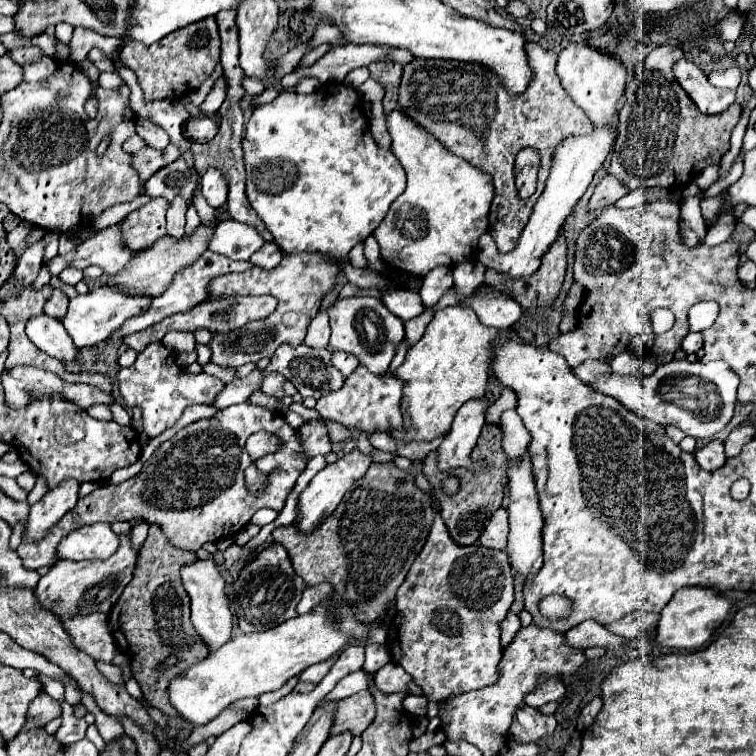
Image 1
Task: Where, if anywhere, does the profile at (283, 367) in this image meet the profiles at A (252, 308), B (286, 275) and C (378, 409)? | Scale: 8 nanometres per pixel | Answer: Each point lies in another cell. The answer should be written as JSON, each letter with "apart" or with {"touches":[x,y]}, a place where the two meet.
{"A":"apart","B":{"touches":[288,345]},"C":{"touches":[332,391]}}

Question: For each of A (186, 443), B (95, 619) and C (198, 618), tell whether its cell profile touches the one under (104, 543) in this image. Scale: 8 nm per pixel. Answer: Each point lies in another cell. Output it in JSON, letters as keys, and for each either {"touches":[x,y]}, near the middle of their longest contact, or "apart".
{"A":{"touches":[75,529]},"B":"apart","C":"apart"}

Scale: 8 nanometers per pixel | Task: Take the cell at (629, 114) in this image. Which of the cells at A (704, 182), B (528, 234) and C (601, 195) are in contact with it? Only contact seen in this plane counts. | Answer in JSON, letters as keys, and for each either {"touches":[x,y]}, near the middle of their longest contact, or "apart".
{"A":{"touches":[703,169]},"B":{"touches":[617,134]},"C":{"touches":[620,180]}}

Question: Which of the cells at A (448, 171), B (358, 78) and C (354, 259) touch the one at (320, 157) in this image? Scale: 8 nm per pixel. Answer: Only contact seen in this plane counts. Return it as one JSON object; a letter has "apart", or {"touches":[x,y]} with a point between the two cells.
{"A":{"touches":[400,194]},"B":{"touches":[350,85]},"C":{"touches":[352,247]}}

